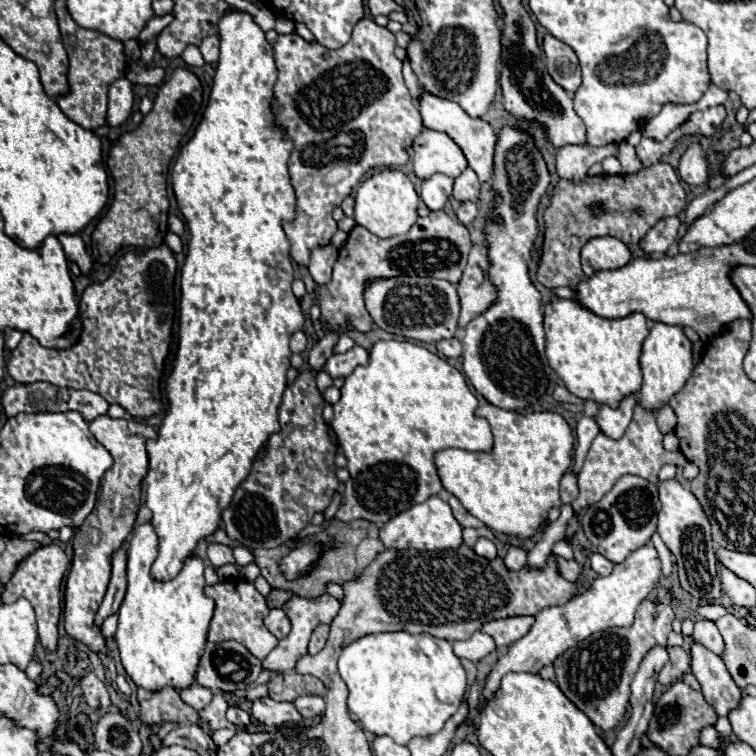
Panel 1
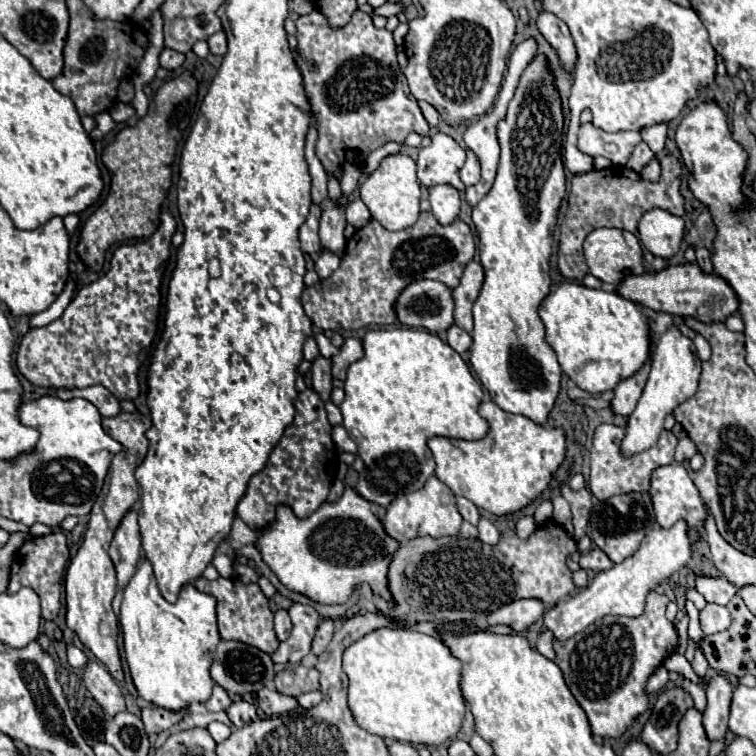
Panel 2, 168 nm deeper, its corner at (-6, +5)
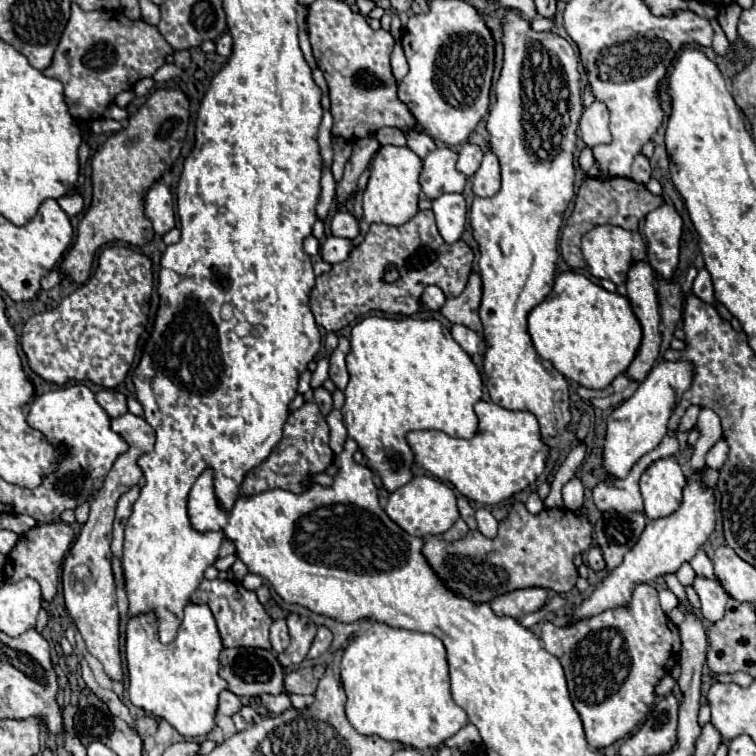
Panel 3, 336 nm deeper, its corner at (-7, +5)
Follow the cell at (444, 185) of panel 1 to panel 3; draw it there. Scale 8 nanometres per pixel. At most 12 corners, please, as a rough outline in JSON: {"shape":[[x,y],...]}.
{"shape":[[460,193],[432,201],[436,225],[446,243],[462,237],[466,201]]}

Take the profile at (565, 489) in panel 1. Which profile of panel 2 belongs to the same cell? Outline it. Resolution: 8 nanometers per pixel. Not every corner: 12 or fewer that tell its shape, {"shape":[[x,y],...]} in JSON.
{"shape":[[561,487],[561,495],[573,511],[575,539],[585,535],[591,511],[587,489],[571,491]]}

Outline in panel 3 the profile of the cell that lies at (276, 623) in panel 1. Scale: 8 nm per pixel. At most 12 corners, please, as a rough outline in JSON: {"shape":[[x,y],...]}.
{"shape":[[276,619],[270,627],[274,651],[284,651],[290,643],[286,619]]}

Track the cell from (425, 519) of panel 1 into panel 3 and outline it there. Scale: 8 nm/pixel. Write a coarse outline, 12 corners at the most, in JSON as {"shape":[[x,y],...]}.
{"shape":[[418,475],[384,511],[408,535],[446,533],[460,517],[454,491]]}

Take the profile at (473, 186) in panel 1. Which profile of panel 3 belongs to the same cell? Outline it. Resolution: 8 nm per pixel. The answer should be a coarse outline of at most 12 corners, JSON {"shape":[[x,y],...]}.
{"shape":[[464,143],[458,171],[472,177],[482,161],[482,149]]}

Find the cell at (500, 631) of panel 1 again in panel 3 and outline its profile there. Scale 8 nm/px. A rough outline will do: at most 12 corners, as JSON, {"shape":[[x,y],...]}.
{"shape":[[530,587],[490,603],[496,615],[522,617],[542,609],[546,589]]}

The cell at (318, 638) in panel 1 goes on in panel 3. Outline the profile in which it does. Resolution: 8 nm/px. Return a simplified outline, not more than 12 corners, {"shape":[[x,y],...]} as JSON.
{"shape":[[318,627],[308,657],[320,657],[332,645],[328,627]]}

